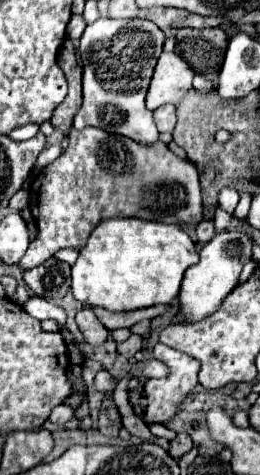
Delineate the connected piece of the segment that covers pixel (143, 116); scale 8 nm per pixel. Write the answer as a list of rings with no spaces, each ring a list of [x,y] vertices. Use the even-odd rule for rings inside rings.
[[[98,18],[86,26],[78,46],[84,68],[84,104],[74,118],[74,128],[96,126],[134,138],[140,144],[158,142],[152,112],[146,108],[146,90],[162,54],[164,40],[164,32],[150,20]]]

